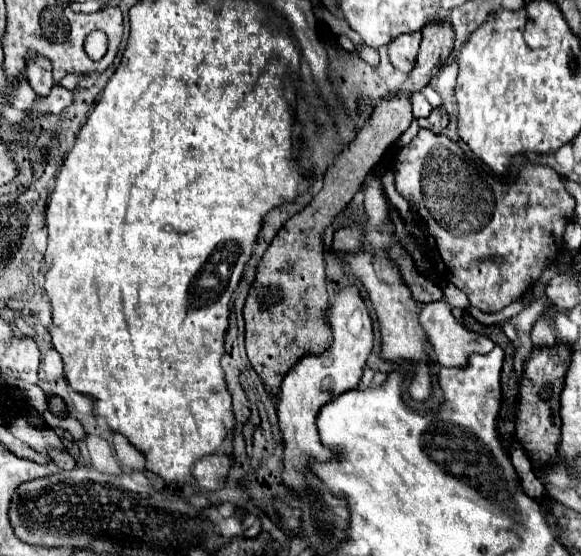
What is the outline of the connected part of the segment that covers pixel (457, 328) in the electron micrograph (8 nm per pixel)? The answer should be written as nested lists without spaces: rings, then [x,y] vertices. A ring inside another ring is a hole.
[[[445,299],[421,305],[419,321],[421,321],[421,327],[425,329],[425,333],[429,335],[429,343],[433,347],[433,353],[435,353],[439,365],[443,365],[443,367],[465,367],[469,363],[469,355],[489,353],[495,347],[495,343],[489,337],[473,333],[465,325],[457,323],[457,319],[451,315],[451,305]]]

